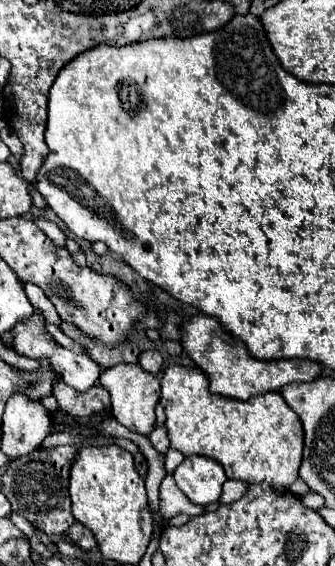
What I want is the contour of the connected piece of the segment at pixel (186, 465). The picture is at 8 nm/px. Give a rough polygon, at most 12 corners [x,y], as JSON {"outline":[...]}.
{"outline":[[206,456],[176,468],[178,488],[194,504],[220,500],[224,468]]}

